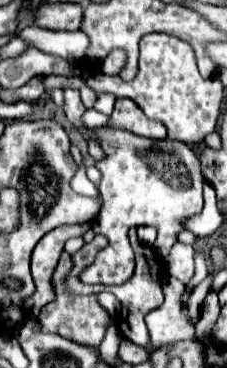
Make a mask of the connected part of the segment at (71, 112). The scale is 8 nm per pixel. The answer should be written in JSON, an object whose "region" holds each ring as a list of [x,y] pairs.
{"region":[[[63,89],[63,111],[67,115],[67,119],[87,137],[89,131],[81,125],[81,115],[85,113],[85,105],[81,103],[81,97],[79,97],[79,89]]]}

